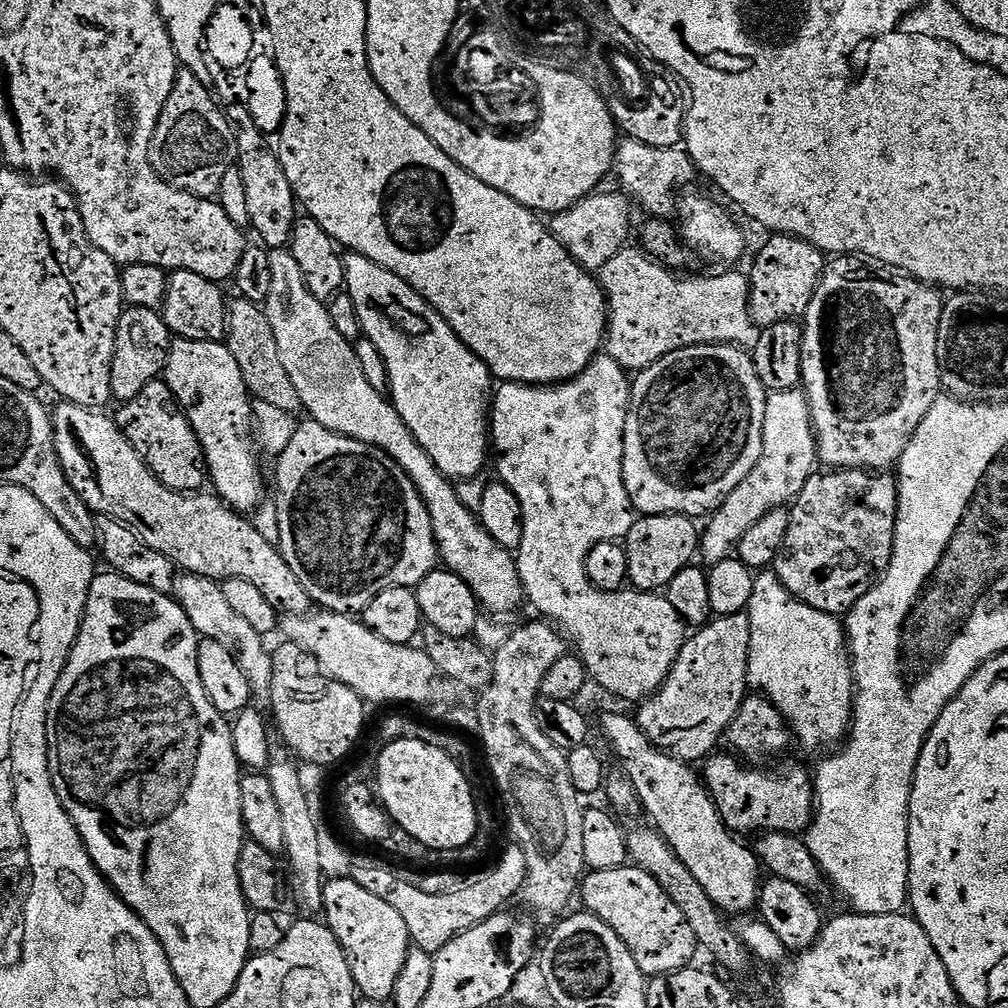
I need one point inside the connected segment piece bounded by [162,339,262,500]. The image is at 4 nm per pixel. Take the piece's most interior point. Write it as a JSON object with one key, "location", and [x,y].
{"location":[203,374]}

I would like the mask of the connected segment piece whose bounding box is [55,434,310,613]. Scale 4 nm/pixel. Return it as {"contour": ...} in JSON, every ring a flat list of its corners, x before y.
{"contour":[[55,434,55,449,68,482,72,484,72,488,92,513,98,516,111,516,132,525,146,545,163,554,183,571,190,571,219,582,245,579,252,582,269,602,279,606,285,613,309,611,310,597,304,581,299,580,294,574,294,570,284,560,284,553,279,547,271,545,262,538,251,519,243,520,234,509,227,508,228,504,219,495,210,496,206,494,207,492,187,494,176,492,166,487,155,474,150,475,150,478,118,478,118,476,148,476,148,474,144,470,144,464,138,466,138,462,94,462,94,454,132,454,136,448,128,450,126,444,129,440,122,440,120,436,110,436,110,438,82,436,82,438,86,442,84,444,86,450,78,450,78,438,74,440,70,436]]}

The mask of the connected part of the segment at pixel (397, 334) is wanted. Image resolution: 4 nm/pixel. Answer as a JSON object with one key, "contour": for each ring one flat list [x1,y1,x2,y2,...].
{"contour":[[352,254,344,261,345,270,347,272,346,291,348,297,354,302,354,306,358,310,358,318,360,319,360,331,377,348,384,359,386,370,388,371,388,388,390,389,390,399,392,405,398,410,398,414,402,418,402,422,406,422,406,426,412,431,412,437,426,450,426,454,430,454,430,458,436,463,444,476,451,478,456,482,467,482,473,477,479,477,484,471,484,459,490,456,490,405,494,399,494,377,488,371,487,364,479,359,464,344,463,340,457,336,456,332,450,327,439,312,416,291,411,288,402,278,398,278,390,270,386,270,382,266,378,266,378,262,374,262,366,256]]}

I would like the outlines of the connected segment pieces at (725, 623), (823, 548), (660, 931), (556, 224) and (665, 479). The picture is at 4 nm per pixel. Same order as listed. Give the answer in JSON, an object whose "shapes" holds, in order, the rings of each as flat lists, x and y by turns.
{"shapes":[[[744,612,729,616,716,616,711,622,687,637,674,662,674,666,664,679,664,685,655,694,639,705,640,713,634,719,657,747,675,754,685,762,703,761,713,751,719,740,725,739,730,725,742,706,744,697,749,695,748,655,750,654,750,622]],[[864,470,833,473,824,477,813,474,791,505,789,529,786,530,774,571,792,595,802,602,823,612,847,614,890,566,896,541,896,509,900,507,900,497,895,475,869,474]],[[635,866,598,868,583,877,582,896,583,892,583,907,602,918,602,922,609,924,618,938,626,942,645,977,667,976,669,972,678,972,695,961,692,959,698,953,698,945,694,930,690,930,690,922,686,922,686,914,674,906,666,890,658,886,649,872]],[[620,190,604,191,584,197,573,207,555,213,550,220,552,235,585,268,585,271,600,271,629,241,632,218,632,202,629,195]],[[726,343,690,345,666,354,662,359,645,368,632,380,632,405,628,408,628,421,624,431,624,481,626,490,632,499,632,507,637,513,645,516,660,516,664,512,677,512,681,517,701,518,719,508,730,490,754,470,758,458,762,454,762,438,764,437,764,419,766,418,766,402,769,389,760,381,753,357,744,348]]]}

